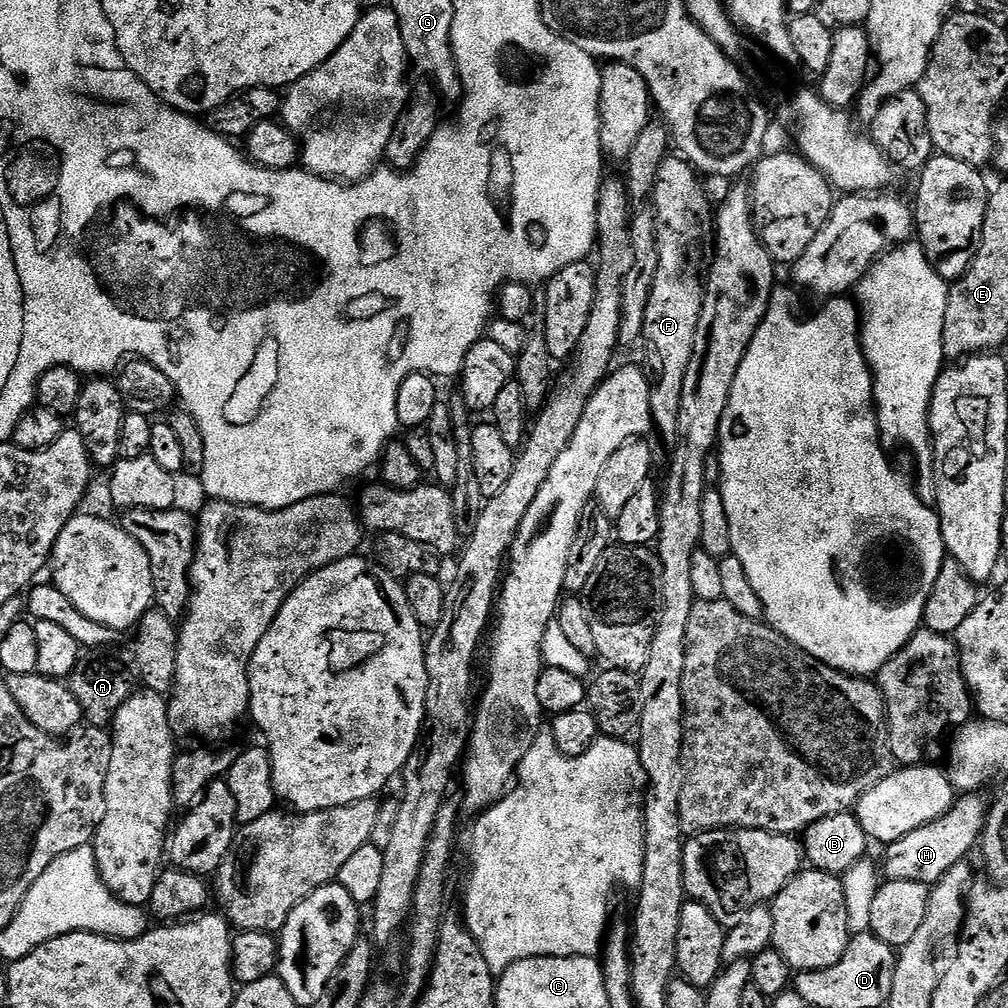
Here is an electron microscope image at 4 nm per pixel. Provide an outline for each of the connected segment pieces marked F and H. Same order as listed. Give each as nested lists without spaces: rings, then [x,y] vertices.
[[[669,155],[658,170],[650,197],[656,218],[656,273],[646,302],[642,340],[648,343],[646,375],[652,423],[657,433],[668,438],[675,437],[678,430],[682,382],[686,382],[686,366],[690,366],[690,354],[694,354],[694,330],[698,330],[704,301],[704,286],[701,277],[696,277],[696,264],[692,261],[692,247],[700,236],[700,211],[704,208],[699,179],[687,160]]]
[[[980,794],[961,795],[945,816],[887,845],[883,849],[883,879],[931,886],[937,884],[953,866],[967,861],[968,851],[979,845],[980,837],[984,834],[984,823],[987,822],[989,805],[982,797]]]

